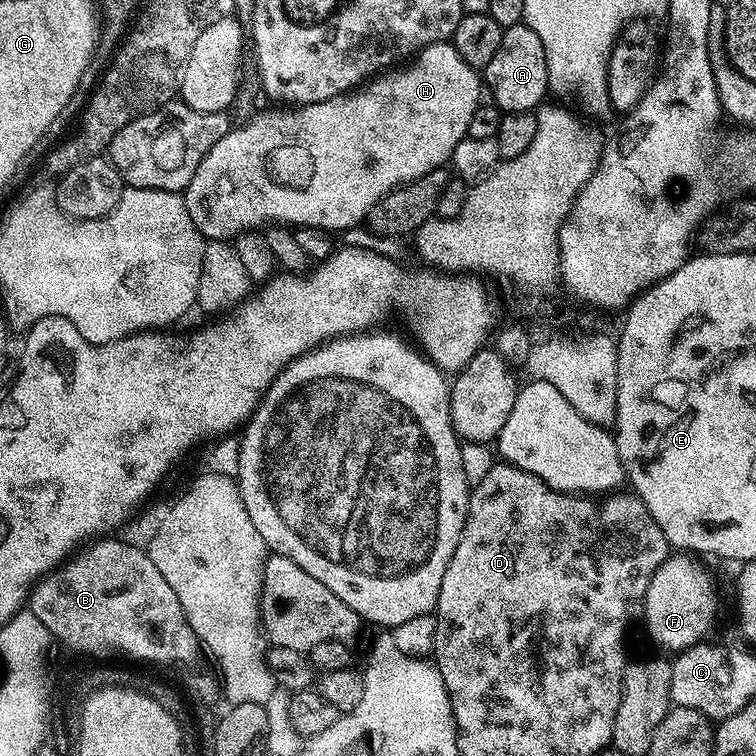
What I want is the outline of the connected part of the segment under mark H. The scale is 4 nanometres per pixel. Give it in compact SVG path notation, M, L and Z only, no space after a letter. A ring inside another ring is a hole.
M451 42L431 44L417 52L411 62L405 63L395 70L385 71L367 81L363 86L351 92L345 92L343 96L335 96L326 102L318 102L317 104L296 107L276 106L273 107L276 108L273 112L258 113L253 120L246 121L241 128L229 127L227 134L218 138L218 142L214 142L214 146L210 146L210 154L206 154L202 158L198 170L194 170L194 178L190 178L187 188L184 189L182 195L186 202L186 210L190 210L190 218L194 218L194 226L198 226L198 230L208 242L232 242L236 237L247 232L264 230L269 226L295 226L296 228L314 226L315 228L326 228L333 234L339 233L339 228L342 228L341 230L355 229L367 221L368 211L386 194L390 194L392 189L422 178L430 170L445 167L451 161L454 146L458 146L458 142L462 142L468 135L470 117L474 115L474 110L481 102L482 80L477 69L467 64Z

